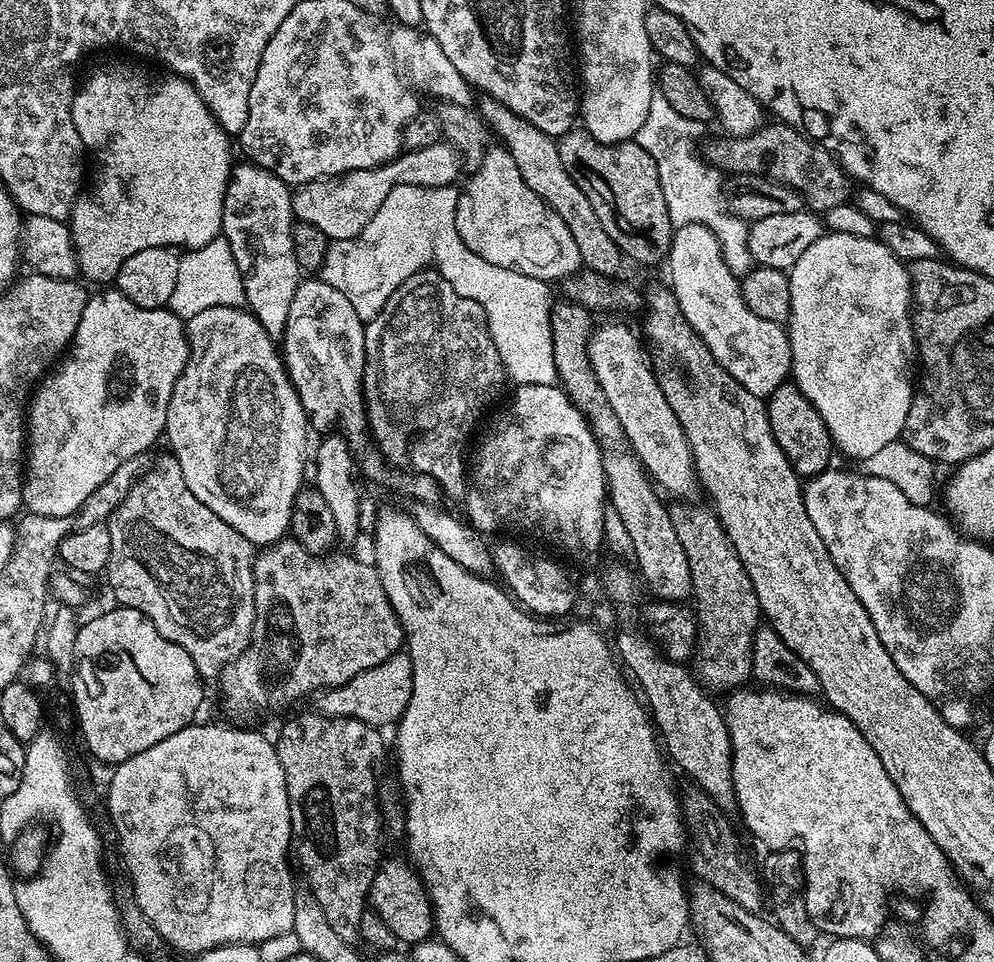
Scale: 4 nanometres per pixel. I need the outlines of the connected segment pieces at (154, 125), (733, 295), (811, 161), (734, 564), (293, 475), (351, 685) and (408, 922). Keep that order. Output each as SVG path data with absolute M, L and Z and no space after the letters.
M104 68L101 72L96 72L88 81L81 83L77 87L76 95L72 98L72 121L74 126L78 130L78 134L82 138L85 149L89 153L96 152L96 164L100 167L100 173L96 176L96 189L87 196L87 194L81 195L77 199L76 203L72 206L72 214L70 217L70 227L72 230L72 242L76 246L76 262L78 265L78 272L85 281L97 280L98 283L104 284L107 282L115 281L118 270L122 266L122 262L126 262L126 258L130 258L134 254L138 254L138 250L146 250L147 248L174 248L177 250L191 250L194 248L201 248L206 246L206 242L217 239L221 235L220 227L222 226L222 202L226 198L226 186L228 185L228 178L232 175L232 169L234 167L234 159L232 160L232 148L234 152L234 144L230 141L229 133L225 132L223 126L219 124L214 118L214 114L206 106L204 99L198 94L198 90L191 84L189 80L185 80L184 77L175 74L163 74L164 76L151 76L148 72L139 72L136 68Z
M704 224L677 227L672 234L672 249L666 265L672 275L670 287L678 306L690 326L706 342L713 358L735 380L742 382L750 394L766 398L789 379L792 371L792 351L787 331L766 318L758 318L744 301L740 280L723 261L719 238Z
M768 122L754 134L728 136L720 148L719 167L728 174L765 176L775 184L793 188L805 205L817 214L829 212L834 206L849 203L854 184L839 160L824 147L797 128L783 122Z
M676 502L668 512L673 519L675 533L686 550L687 561L692 560L690 574L691 595L696 598L694 611L703 635L704 632L708 635L698 644L698 676L705 689L728 694L753 679L752 643L756 629L762 623L758 594L754 594L754 586L715 511L708 516L711 507L687 508L684 504L687 503Z
M210 306L202 310L202 314L194 314L187 317L186 327L188 329L188 361L178 378L174 382L174 390L170 392L170 406L166 410L166 426L164 436L170 447L171 455L175 456L178 466L182 466L182 478L186 478L186 486L190 486L190 494L196 498L208 510L213 510L218 518L222 518L232 529L236 529L253 546L267 547L283 539L291 529L290 522L293 515L294 499L299 495L304 480L304 455L309 455L308 432L310 425L308 416L304 413L302 402L296 393L296 387L292 384L292 379L288 377L288 370L284 367L281 349L277 341L262 330L262 322L249 312L247 307L237 306Z
M401 650L386 658L386 662L350 678L350 682L342 686L325 688L324 691L315 693L314 708L322 716L346 716L373 726L385 726L384 724L392 726L406 710L413 686L412 659L408 657L407 651Z
M392 856L381 859L372 884L368 887L367 903L375 911L390 930L394 930L397 941L401 945L411 946L429 939L434 932L432 900L428 896L428 887L424 884L419 872L407 859Z

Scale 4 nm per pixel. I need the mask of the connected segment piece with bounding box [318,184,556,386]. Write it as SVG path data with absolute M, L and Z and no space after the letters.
M399 184L390 190L386 202L378 206L378 214L366 222L362 234L349 240L334 240L328 245L324 254L324 262L318 269L319 279L325 280L330 286L342 290L346 298L350 298L350 306L358 310L358 318L365 322L372 320L386 306L390 294L402 286L402 282L411 280L416 272L425 271L433 260L435 271L440 273L441 280L450 282L462 298L470 298L484 307L488 319L490 338L498 350L498 358L502 358L504 371L513 385L551 384L554 380L554 346L550 330L550 314L554 303L554 295L547 283L533 276L523 276L513 268L494 266L494 262L486 262L474 250L468 248L466 242L456 229L456 207L461 193L451 184L437 188L423 188Z

